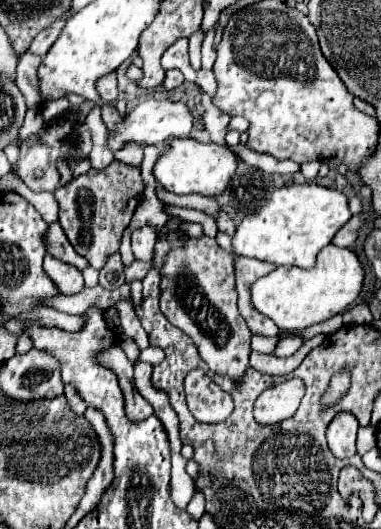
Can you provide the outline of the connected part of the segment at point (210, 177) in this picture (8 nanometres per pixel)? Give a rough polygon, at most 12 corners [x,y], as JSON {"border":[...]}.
{"border":[[173,139],[153,175],[177,195],[217,197],[239,157],[225,145]]}

